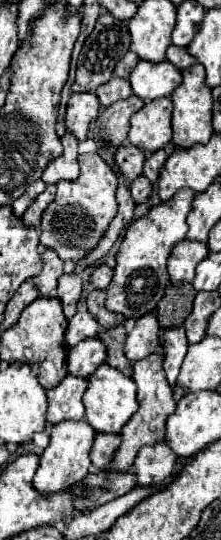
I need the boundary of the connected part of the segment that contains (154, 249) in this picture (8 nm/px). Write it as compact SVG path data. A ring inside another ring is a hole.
M181 189L177 191L169 201L151 207L141 219L133 221L127 231L125 231L125 239L121 241L121 247L117 251L117 265L115 265L115 275L113 281L107 287L107 309L113 313L123 313L127 319L137 319L149 311L153 311L159 303L159 299L165 295L165 287L169 285L169 275L167 275L167 257L171 253L171 249L185 239L187 235L187 215L191 211L193 199L197 193L189 191L189 189Z

